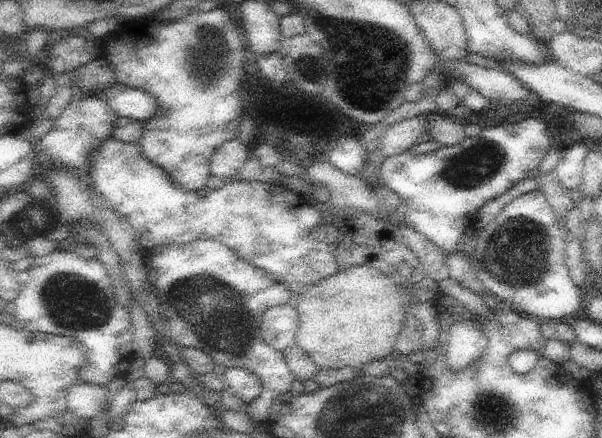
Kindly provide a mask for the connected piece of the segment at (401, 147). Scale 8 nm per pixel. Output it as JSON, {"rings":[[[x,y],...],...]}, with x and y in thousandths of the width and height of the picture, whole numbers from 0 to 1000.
{"rings":[[[709,265],[684,267],[654,281],[635,313],[635,352],[645,361],[679,345],[708,315],[709,292]]]}

